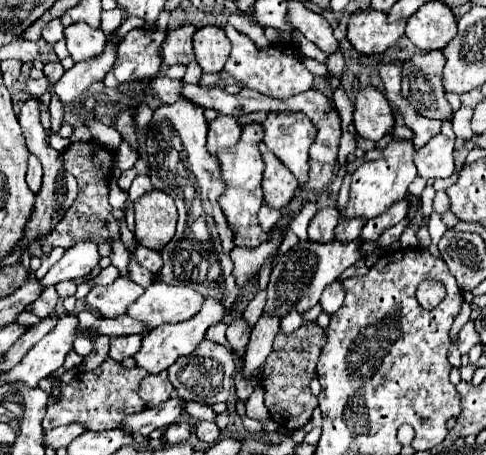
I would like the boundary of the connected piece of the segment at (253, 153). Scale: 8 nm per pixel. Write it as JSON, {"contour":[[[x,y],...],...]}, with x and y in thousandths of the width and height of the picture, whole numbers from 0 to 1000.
{"contour":[[[508,275],[508,279],[500,279],[496,310],[479,327],[455,327],[447,336],[455,389],[463,402],[463,424],[451,433],[451,455],[457,457],[469,492],[475,495],[475,508],[484,512],[484,538],[492,538],[492,543],[529,543],[533,534],[541,534],[549,525],[529,479],[541,448],[541,424],[537,424],[541,349],[537,349],[533,323],[529,323],[537,314],[537,305],[541,305],[541,279]]]}

